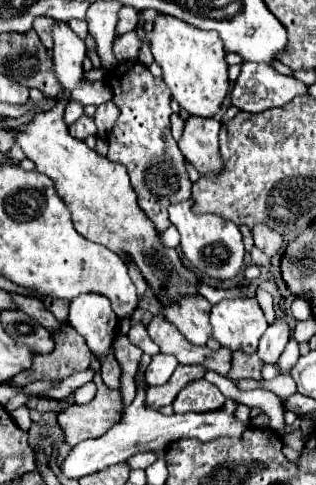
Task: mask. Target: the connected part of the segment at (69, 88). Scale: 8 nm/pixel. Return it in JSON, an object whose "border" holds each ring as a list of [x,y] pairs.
{"border":[[[68,23],[54,27],[54,73],[62,91],[82,105],[102,105],[114,97],[106,81],[88,81],[84,77],[82,61],[86,59],[84,41],[72,33]]]}

